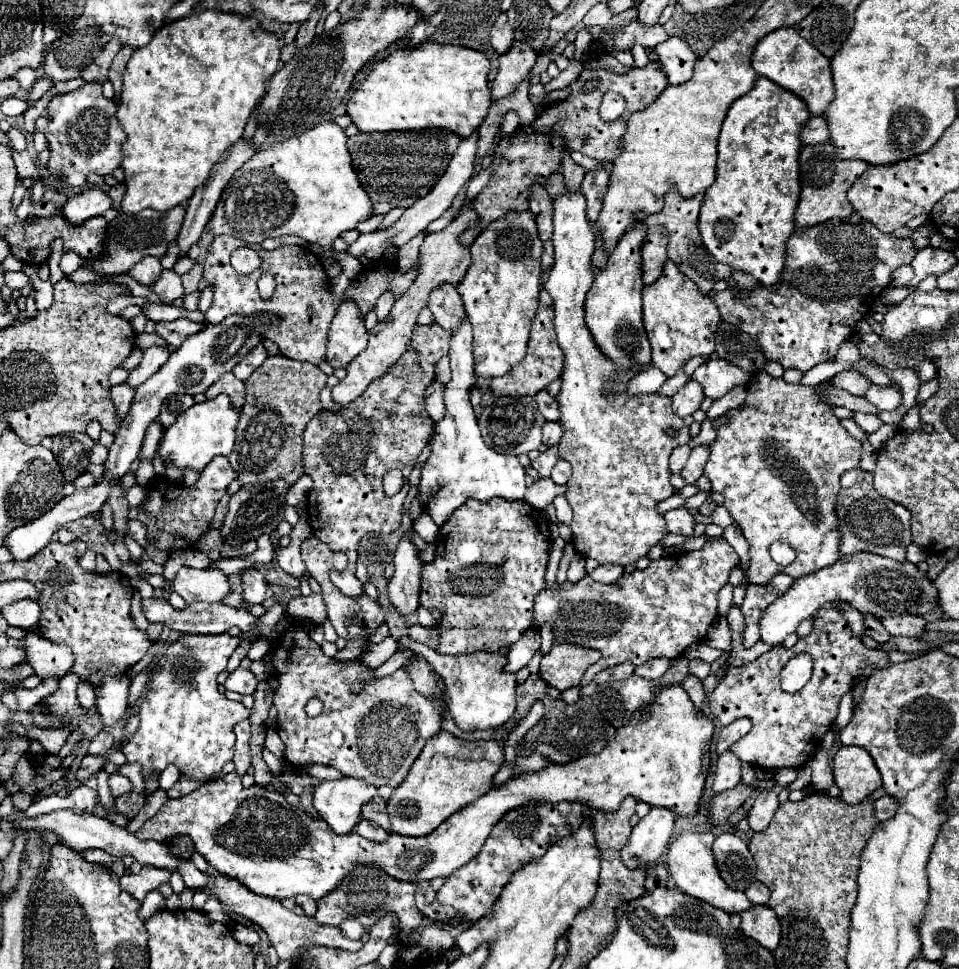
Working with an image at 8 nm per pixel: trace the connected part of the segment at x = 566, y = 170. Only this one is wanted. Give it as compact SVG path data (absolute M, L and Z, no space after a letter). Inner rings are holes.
M565 152L563 160L561 160L561 166L563 166L563 176L565 176L565 184L571 188L571 190L579 190L579 184L585 176L585 170L581 166L577 166Z

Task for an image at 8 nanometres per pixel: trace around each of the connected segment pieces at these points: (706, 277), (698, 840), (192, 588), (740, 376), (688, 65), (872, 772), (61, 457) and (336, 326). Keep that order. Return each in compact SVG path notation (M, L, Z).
M671 190L667 192L665 196L665 206L659 214L653 214L653 216L647 216L645 224L661 224L667 228L669 232L669 246L667 246L667 256L677 264L677 268L687 276L691 278L699 292L703 296L711 296L713 294L713 286L717 280L729 280L733 270L725 264L719 264L715 262L715 258L703 248L703 242L701 242L701 236L697 232L697 216L699 216L699 208L701 208L701 202L703 202L703 194L699 196L693 196L693 198L683 198L679 196L679 192Z
M681 832L669 846L667 852L667 868L669 874L673 876L675 884L679 886L681 892L705 900L711 906L727 912L727 914L741 914L743 910L749 910L753 904L747 900L745 892L733 890L725 884L725 880L719 876L719 868L715 864L715 854L713 854L713 840L715 836L711 832Z
M181 566L173 580L175 592L191 604L191 602L221 602L225 596L231 594L229 576L223 570L207 568L197 570L189 566Z
M709 358L703 362L695 372L693 380L697 380L703 386L705 396L709 398L721 398L725 396L733 386L747 384L751 380L751 374L743 372L735 364L723 358Z
M671 36L665 42L657 44L655 52L659 56L659 62L663 66L669 84L681 84L691 78L697 56L683 38Z
M841 746L833 756L833 776L841 790L841 800L859 804L877 788L881 788L881 774L861 746Z
M69 432L53 438L51 452L55 454L67 482L75 482L83 472L89 470L89 454L93 446L95 440L85 432Z
M355 300L341 302L329 328L327 362L333 368L347 368L347 364L367 348L367 340L369 334L365 328L365 316Z

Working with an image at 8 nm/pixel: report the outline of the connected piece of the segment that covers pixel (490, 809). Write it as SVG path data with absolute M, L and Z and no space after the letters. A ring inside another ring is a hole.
M669 684L669 686L659 686L655 690L655 698L651 704L645 708L637 710L633 718L623 724L617 730L617 736L607 748L603 748L601 754L595 756L583 756L571 764L551 764L541 772L533 774L523 774L519 778L507 780L503 786L497 790L489 790L485 796L479 800L471 802L469 806L461 808L453 816L449 816L437 830L433 830L427 836L421 838L407 838L399 834L389 834L385 842L371 842L365 840L363 836L349 832L349 834L335 834L331 826L319 818L311 816L303 808L289 806L285 796L275 790L265 790L259 788L257 784L245 788L241 784L241 776L235 772L229 772L211 784L203 784L191 794L175 800L167 800L159 812L149 818L137 836L141 840L157 840L157 842L167 842L171 836L177 834L189 834L195 842L195 850L205 856L205 860L221 874L231 876L245 884L251 892L257 892L261 896L271 896L277 900L285 900L291 896L307 894L315 900L321 900L323 896L331 894L337 890L337 886L355 870L361 866L377 866L385 874L389 874L395 880L403 882L421 882L421 880L431 880L435 876L449 876L463 864L467 864L483 846L485 838L489 836L491 828L499 818L509 812L511 808L523 806L527 802L561 802L561 800L579 800L587 804L589 808L597 810L615 810L619 808L621 800L631 794L641 802L647 802L649 806L663 806L673 810L675 814L681 816L691 816L695 814L699 806L699 798L703 794L705 786L705 776L709 770L709 744L713 736L713 720L709 720L701 710L697 710L685 692L681 684Z

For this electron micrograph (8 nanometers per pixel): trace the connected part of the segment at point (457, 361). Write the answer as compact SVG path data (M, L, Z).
M463 316L457 330L451 332L449 358L451 358L451 382L445 386L445 418L435 424L435 436L431 440L431 456L421 470L421 502L425 512L441 526L467 498L491 500L495 496L505 500L523 500L525 486L525 468L517 456L497 454L489 450L481 438L473 406L469 402L469 388L475 386L473 374L473 354L471 354L473 330L467 316Z

